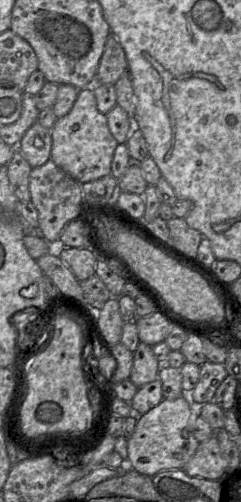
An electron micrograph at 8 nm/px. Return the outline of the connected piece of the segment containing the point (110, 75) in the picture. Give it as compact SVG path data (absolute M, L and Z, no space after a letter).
M112 34L107 38L96 73L96 79L103 85L114 85L123 75L128 75L125 52Z

